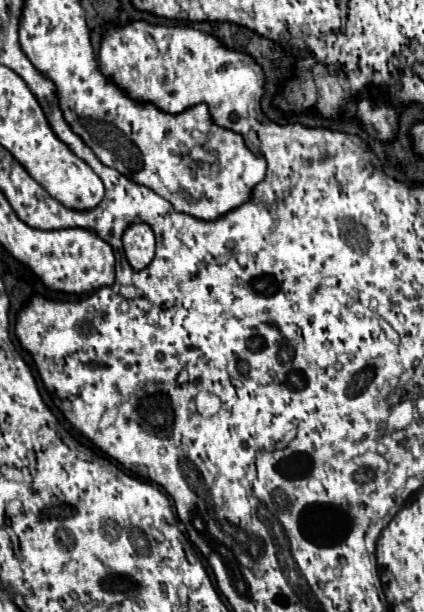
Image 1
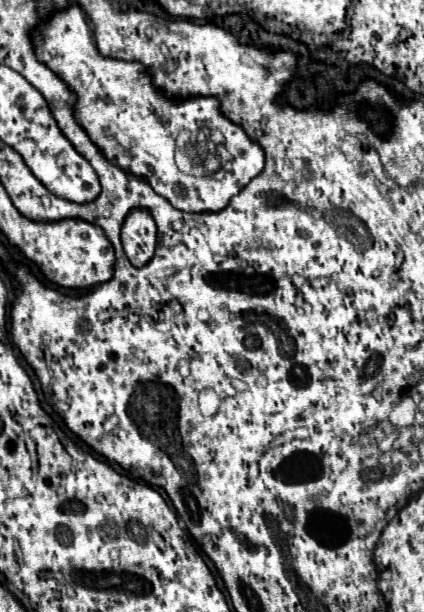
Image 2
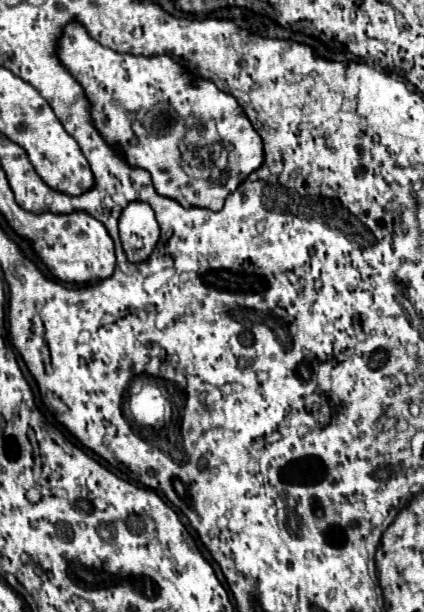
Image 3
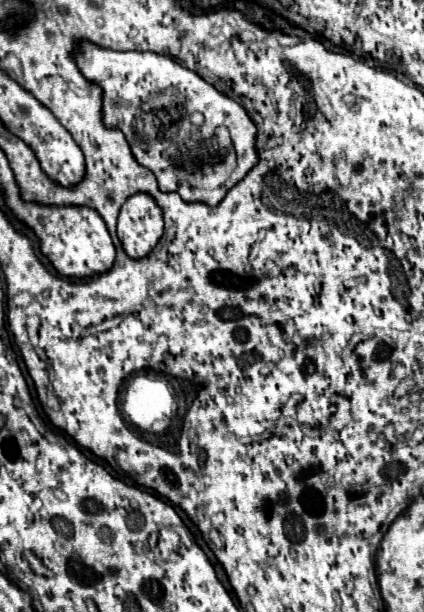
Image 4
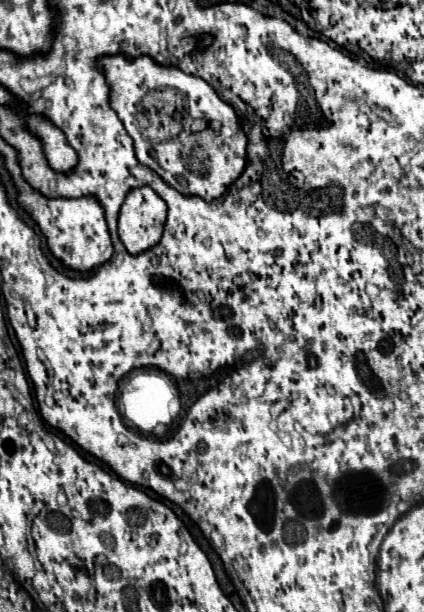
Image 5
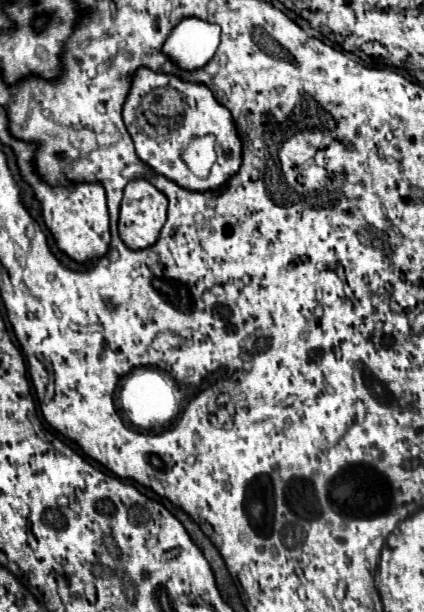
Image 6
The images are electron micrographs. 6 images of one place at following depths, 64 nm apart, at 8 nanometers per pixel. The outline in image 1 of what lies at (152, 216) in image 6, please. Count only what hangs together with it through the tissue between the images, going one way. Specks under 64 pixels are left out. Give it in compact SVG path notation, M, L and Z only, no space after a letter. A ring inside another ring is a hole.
M144 222L130 224L122 236L122 242L124 242L126 258L134 270L142 270L152 262L156 240L148 224Z

